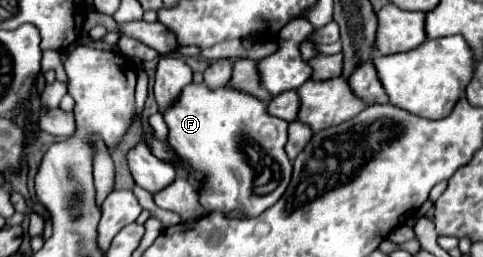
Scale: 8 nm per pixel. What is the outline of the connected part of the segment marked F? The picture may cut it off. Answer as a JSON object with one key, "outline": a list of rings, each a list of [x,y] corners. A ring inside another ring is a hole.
{"outline":[[[188,83],[162,115],[168,125],[168,143],[194,169],[206,175],[200,191],[200,205],[208,213],[228,213],[238,209],[248,217],[256,217],[272,207],[286,191],[292,177],[292,163],[284,151],[288,141],[288,121],[268,115],[266,101],[230,85],[208,89],[204,83]],[[248,139],[264,153],[256,165],[256,173],[242,151],[242,145]]]}

